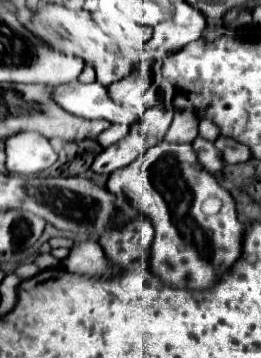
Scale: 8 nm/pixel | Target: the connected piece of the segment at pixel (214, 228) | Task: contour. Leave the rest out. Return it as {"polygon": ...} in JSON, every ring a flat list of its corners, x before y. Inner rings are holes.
{"polygon":[[160,142,158,146,150,148,142,158,134,160,130,166,112,172,108,182,110,182,112,194,126,198,138,212,150,216,154,230,156,230,150,266,152,266,152,272,158,274,164,282,172,286,196,288,196,290,208,288,216,284,216,278,220,278,232,266,232,262,240,256,244,226,236,218,234,198,230,196,226,188,220,186,218,178,198,162,198,156,192,144],[206,198,220,200,220,210,216,210,214,214,208,214,204,210]]}

